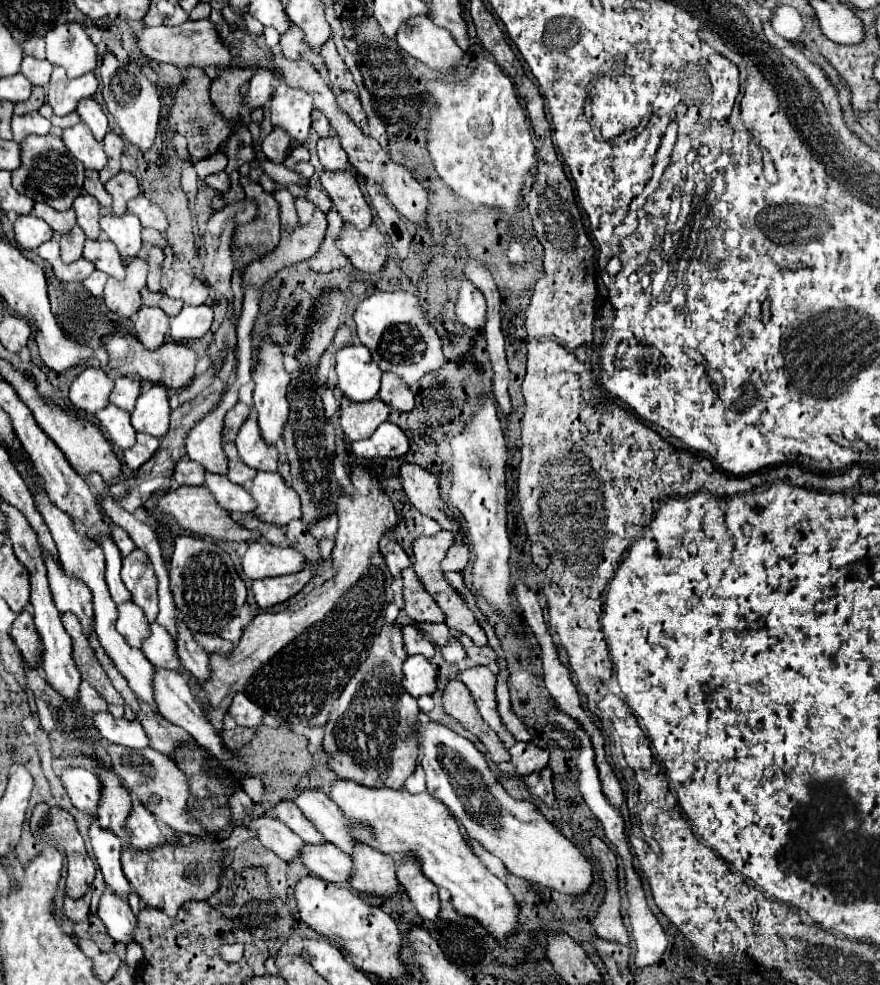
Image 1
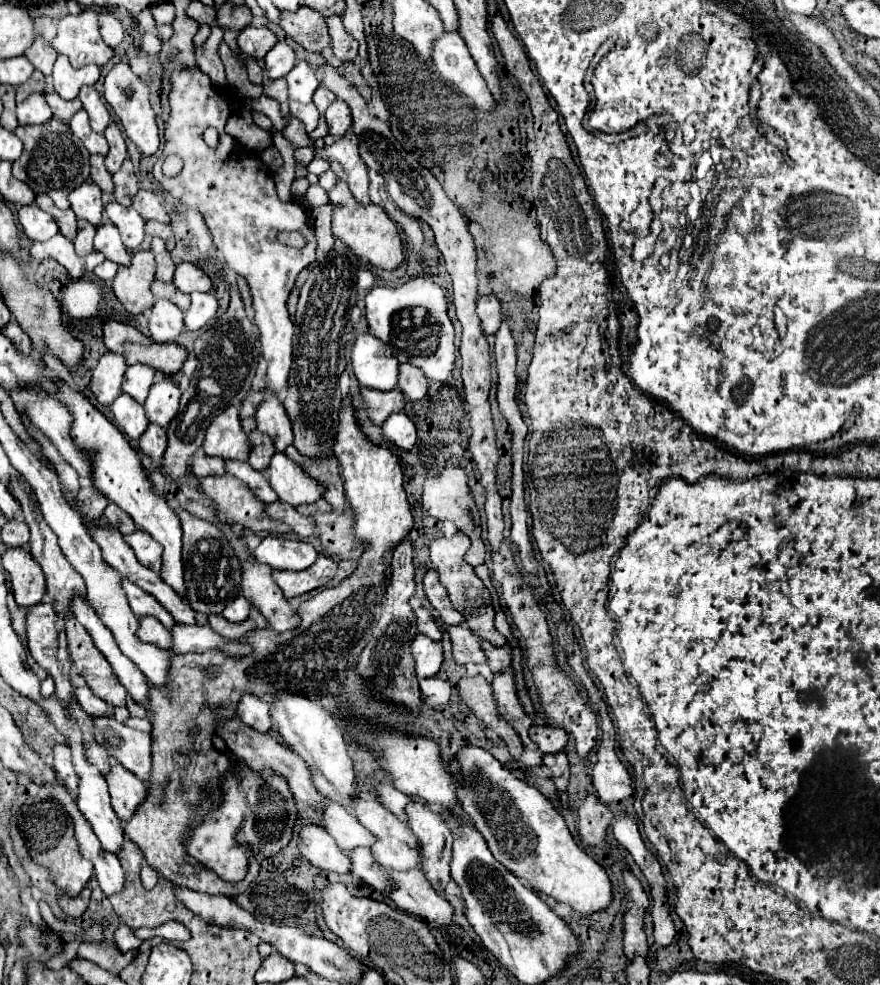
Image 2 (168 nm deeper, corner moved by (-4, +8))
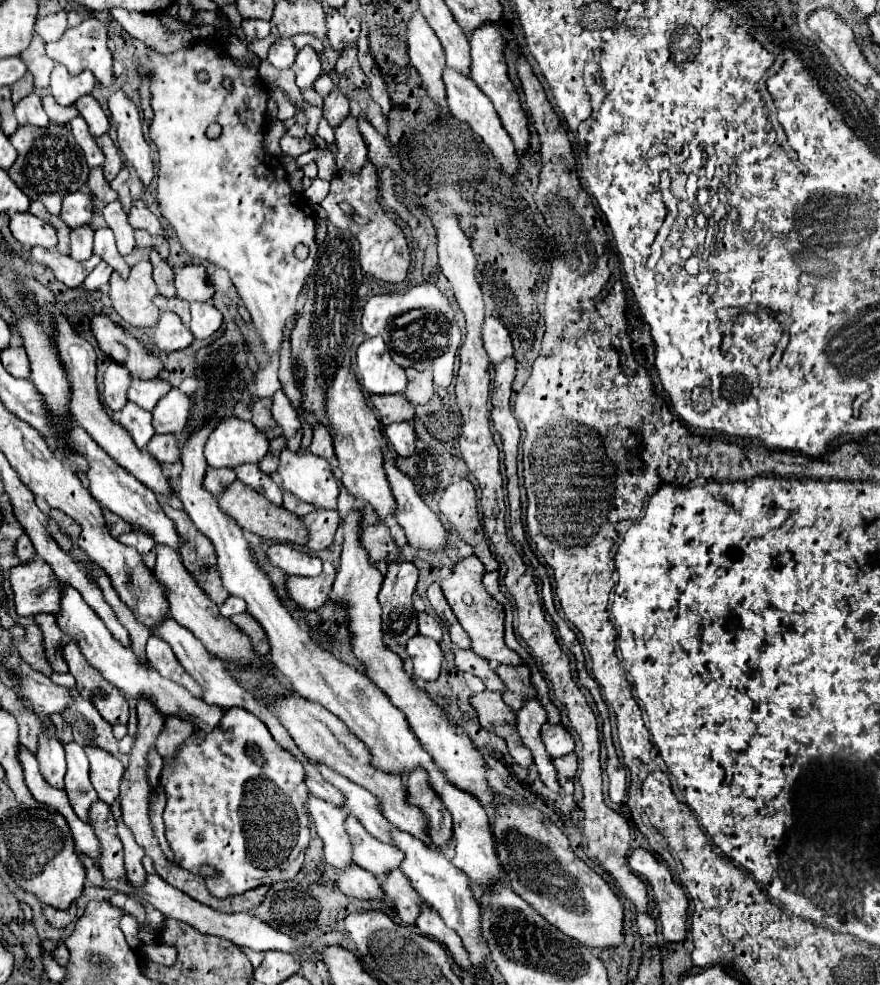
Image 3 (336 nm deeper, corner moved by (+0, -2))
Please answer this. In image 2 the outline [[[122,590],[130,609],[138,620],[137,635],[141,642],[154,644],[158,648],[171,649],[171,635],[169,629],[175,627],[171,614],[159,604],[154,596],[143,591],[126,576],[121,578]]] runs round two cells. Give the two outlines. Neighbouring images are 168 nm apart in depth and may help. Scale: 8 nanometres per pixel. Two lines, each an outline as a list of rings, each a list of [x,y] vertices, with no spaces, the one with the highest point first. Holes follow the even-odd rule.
[[[126,576],[121,578],[122,590],[126,593],[126,598],[130,609],[134,612],[135,616],[153,616],[161,622],[165,628],[175,627],[177,622],[174,621],[171,614],[159,604],[154,596],[143,591],[137,584],[134,584]]]
[[[135,616],[138,620],[137,635],[141,642],[154,644],[158,648],[171,649],[171,635],[169,628],[165,628],[153,616]]]

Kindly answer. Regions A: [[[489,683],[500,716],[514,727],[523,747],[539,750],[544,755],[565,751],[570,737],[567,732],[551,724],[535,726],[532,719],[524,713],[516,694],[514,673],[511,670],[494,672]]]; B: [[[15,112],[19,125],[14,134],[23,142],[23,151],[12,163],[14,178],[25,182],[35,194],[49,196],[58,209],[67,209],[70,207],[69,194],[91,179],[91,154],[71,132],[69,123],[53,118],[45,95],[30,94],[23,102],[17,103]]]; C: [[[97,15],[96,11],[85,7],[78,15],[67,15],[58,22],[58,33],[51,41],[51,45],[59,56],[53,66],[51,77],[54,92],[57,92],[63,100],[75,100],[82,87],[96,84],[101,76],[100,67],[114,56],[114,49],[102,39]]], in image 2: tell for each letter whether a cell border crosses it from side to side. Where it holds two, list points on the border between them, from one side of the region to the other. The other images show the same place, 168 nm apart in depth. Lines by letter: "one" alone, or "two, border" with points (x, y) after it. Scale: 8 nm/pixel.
A: two, border (533, 725), (528, 730), (528, 737), (538, 749)
B: two, border (52, 118), (39, 124), (19, 125)
C: two, border (59, 55), (63, 54), (74, 67), (80, 67), (88, 63), (93, 63), (99, 67)

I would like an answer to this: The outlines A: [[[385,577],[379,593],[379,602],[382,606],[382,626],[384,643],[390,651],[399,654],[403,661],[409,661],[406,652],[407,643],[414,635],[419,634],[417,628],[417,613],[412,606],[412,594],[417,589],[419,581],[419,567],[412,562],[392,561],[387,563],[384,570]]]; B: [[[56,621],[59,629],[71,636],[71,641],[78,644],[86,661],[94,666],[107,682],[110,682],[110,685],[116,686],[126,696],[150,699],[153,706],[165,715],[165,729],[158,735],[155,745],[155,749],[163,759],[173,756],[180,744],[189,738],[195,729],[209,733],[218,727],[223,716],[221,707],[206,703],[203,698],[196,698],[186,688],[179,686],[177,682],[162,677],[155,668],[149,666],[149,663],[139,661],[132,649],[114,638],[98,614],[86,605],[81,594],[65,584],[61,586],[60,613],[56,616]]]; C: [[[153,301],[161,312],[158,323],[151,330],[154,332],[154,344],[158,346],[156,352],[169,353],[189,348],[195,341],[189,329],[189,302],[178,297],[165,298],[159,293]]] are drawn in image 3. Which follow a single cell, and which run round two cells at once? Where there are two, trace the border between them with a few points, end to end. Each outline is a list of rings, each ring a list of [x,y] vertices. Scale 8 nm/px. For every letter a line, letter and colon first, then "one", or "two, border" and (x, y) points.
A: one
B: two, border (165, 715), (170, 713), (182, 717), (195, 728)
C: two, border (161, 313), (163, 311), (173, 311), (188, 325)

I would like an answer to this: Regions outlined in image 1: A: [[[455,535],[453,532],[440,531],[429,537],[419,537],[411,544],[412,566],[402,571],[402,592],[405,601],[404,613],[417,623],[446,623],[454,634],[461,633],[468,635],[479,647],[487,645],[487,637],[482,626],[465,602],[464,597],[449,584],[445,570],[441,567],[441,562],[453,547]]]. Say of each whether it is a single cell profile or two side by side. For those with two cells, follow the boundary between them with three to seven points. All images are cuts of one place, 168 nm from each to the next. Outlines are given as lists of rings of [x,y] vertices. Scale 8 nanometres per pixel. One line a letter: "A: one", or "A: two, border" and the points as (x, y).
A: two, border (412, 566), (423, 587), (443, 613), (445, 622)

